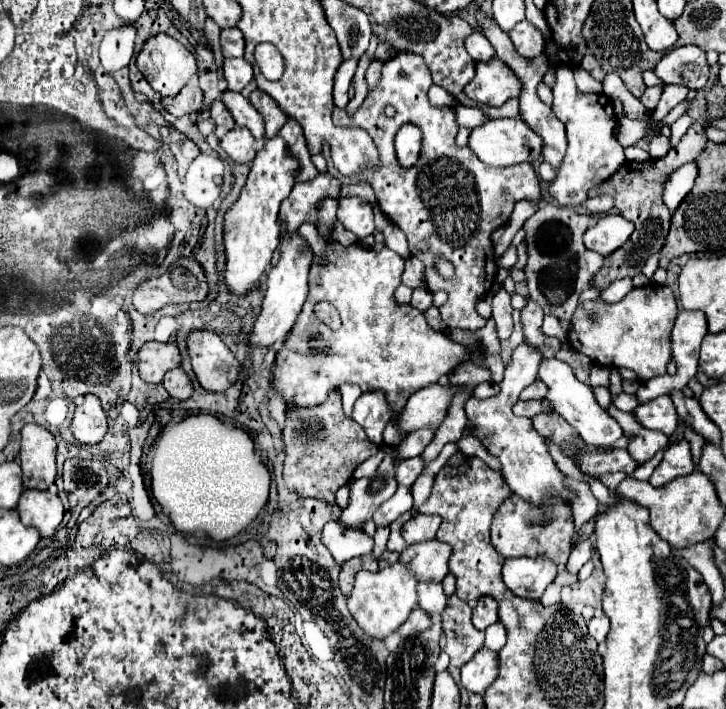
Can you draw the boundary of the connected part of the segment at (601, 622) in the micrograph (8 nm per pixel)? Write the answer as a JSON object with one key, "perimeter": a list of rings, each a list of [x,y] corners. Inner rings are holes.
{"perimeter":[[[598,612],[590,622],[588,622],[588,630],[590,630],[590,636],[594,636],[598,640],[598,644],[602,644],[608,636],[608,630],[610,630],[610,620]]]}

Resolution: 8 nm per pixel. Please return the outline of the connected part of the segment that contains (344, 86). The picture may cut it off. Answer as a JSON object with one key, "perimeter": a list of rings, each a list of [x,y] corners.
{"perimeter":[[[358,58],[344,60],[342,66],[338,68],[336,78],[334,78],[334,104],[336,106],[348,104],[348,100],[350,100],[348,90],[350,90],[350,82],[352,82],[352,76],[356,72],[356,66],[358,66]]]}

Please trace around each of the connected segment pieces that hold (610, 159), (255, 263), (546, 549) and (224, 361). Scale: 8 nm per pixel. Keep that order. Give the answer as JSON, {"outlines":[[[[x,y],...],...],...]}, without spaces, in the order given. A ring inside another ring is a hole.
{"outlines":[[[[556,68],[552,112],[566,126],[568,152],[562,160],[556,180],[550,184],[552,198],[562,206],[580,206],[588,200],[588,190],[604,180],[608,180],[624,164],[624,148],[616,140],[616,116],[608,96],[604,94],[584,94],[574,82],[572,68]]],[[[274,136],[266,140],[264,148],[256,154],[250,166],[250,176],[238,202],[226,212],[224,222],[224,238],[226,238],[226,284],[234,294],[248,294],[260,282],[262,274],[266,274],[266,266],[280,242],[278,228],[278,210],[280,202],[294,188],[294,178],[300,170],[300,164],[294,156],[290,156],[286,142],[282,136]]],[[[510,494],[498,508],[492,520],[492,546],[504,556],[504,558],[516,558],[516,556],[538,556],[548,554],[550,560],[554,560],[558,566],[566,566],[568,556],[572,552],[572,536],[574,536],[574,516],[572,508],[562,498],[553,498],[541,508],[530,504],[528,500],[522,500],[518,494]],[[538,516],[552,516],[553,520],[548,526],[530,526],[528,522]]],[[[196,330],[188,336],[186,342],[192,368],[204,390],[224,392],[238,380],[242,364],[218,334]]]]}

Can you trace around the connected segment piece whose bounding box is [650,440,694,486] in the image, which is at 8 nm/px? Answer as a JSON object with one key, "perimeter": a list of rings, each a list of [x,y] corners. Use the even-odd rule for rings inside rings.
{"perimeter":[[[680,440],[666,450],[664,460],[660,462],[660,466],[650,476],[650,484],[652,486],[664,486],[678,476],[690,474],[692,470],[694,470],[694,462],[692,462],[690,444],[688,444],[688,440]]]}

